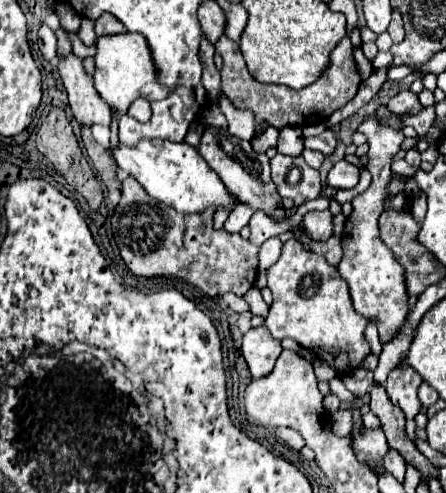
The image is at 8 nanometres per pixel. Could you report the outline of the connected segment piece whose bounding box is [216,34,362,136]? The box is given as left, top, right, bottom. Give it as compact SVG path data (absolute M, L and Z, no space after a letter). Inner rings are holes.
M346 34L346 38L334 48L332 52L332 60L328 70L324 70L324 74L318 78L318 82L302 88L302 90L288 90L286 86L278 86L278 84L262 84L256 82L244 60L240 54L240 48L236 42L232 42L228 36L222 36L222 40L218 40L216 44L216 52L224 58L224 66L222 66L222 90L226 94L226 98L238 108L238 110L250 110L254 112L254 128L256 128L256 136L260 136L260 132L264 132L264 124L274 126L276 130L282 130L286 126L306 126L310 122L324 122L330 118L332 112L336 112L338 108L342 108L346 102L350 102L352 96L356 96L362 76L358 72L358 64L352 58L352 44L350 44L350 36Z

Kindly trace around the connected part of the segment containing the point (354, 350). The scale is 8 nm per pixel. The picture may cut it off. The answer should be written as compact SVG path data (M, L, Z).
M288 240L282 246L278 262L268 268L268 288L274 302L266 326L274 338L294 338L300 346L318 356L338 356L344 352L352 356L352 370L362 366L364 356L370 354L370 344L364 338L368 322L354 312L346 282L338 274L338 268L330 266L324 256L302 248L298 240Z

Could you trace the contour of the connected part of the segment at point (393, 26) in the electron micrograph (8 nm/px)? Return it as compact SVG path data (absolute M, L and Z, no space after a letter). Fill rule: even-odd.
M392 10L392 22L388 26L388 34L392 36L394 42L402 42L404 40L404 26L402 26L402 16L398 10Z

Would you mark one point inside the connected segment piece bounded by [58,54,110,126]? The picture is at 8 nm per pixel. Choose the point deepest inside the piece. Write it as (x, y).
(88, 107)

